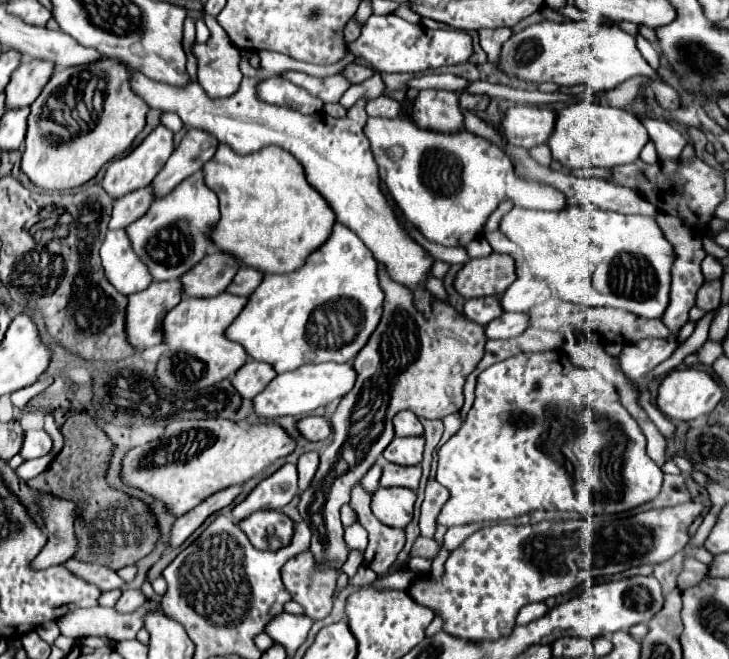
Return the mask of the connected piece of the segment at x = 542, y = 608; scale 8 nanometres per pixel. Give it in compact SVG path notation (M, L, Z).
M529 603L523 609L519 609L517 613L517 625L527 625L539 617L543 617L547 613L547 605L545 603Z

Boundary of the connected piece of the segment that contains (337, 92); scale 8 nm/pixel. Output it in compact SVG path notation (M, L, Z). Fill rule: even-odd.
M283 71L283 79L293 81L295 85L307 89L311 95L319 97L323 103L337 103L341 95L349 89L349 81L343 75L333 75L333 77L311 77L301 71Z

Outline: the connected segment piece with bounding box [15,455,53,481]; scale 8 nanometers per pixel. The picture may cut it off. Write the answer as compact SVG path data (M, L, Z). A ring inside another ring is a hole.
M45 455L45 457L31 459L31 461L23 461L23 463L15 469L15 473L17 473L17 477L19 477L19 479L27 481L27 479L37 477L41 471L45 471L45 469L47 469L47 465L49 465L51 461L53 461L53 455Z

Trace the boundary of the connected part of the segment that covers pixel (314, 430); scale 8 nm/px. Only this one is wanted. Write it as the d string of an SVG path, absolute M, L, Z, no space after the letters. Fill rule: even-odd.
M309 415L309 417L303 417L299 423L297 423L297 429L299 433L309 439L309 441L323 441L331 435L331 425L325 417L321 415Z

